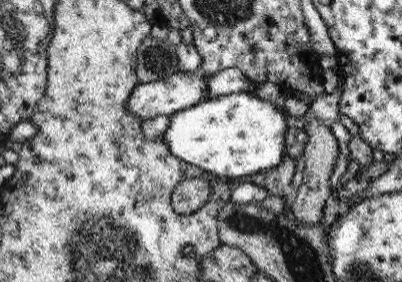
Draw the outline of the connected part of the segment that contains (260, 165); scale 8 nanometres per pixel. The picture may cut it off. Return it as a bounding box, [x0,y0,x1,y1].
[162,91,286,180]

